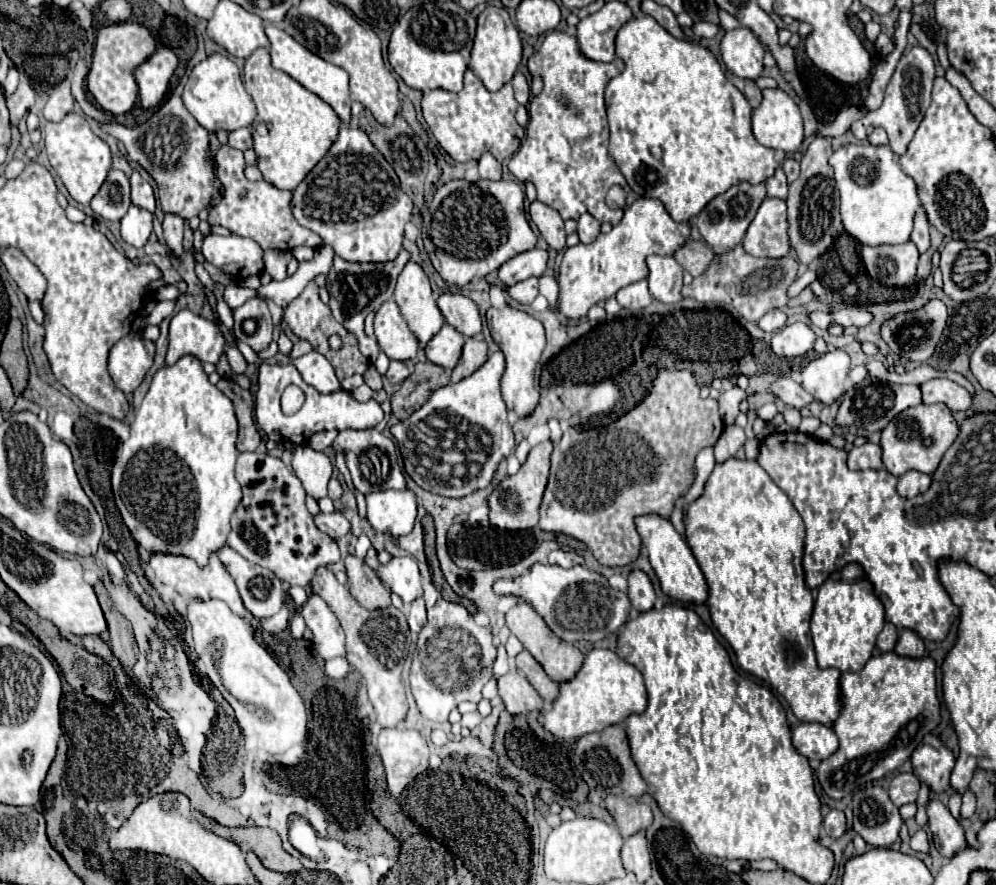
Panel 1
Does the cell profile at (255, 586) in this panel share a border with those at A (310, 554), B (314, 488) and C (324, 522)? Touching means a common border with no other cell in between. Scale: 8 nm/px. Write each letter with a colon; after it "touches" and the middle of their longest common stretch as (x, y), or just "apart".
A: touches (254, 562)
B: apart
C: apart

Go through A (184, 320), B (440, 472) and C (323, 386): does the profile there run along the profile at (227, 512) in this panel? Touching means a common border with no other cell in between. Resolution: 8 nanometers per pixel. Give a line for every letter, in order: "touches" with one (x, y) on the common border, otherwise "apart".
A: touches (184, 356)
B: apart
C: apart

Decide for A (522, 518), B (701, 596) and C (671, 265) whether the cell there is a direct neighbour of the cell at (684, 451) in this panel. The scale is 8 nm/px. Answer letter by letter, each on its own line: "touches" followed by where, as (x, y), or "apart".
A: touches (546, 485)
B: touches (646, 515)
C: apart

